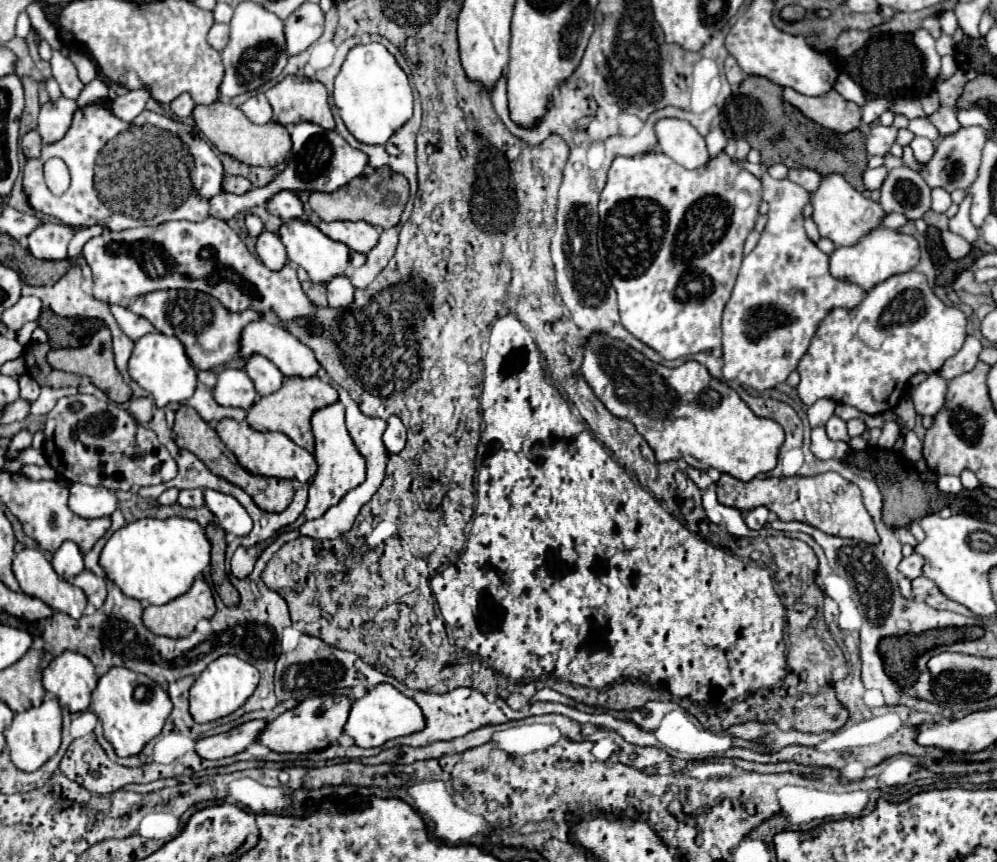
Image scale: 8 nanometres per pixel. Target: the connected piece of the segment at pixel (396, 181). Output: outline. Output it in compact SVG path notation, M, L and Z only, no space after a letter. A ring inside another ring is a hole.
M390 167L374 169L374 173L358 177L350 181L348 185L332 191L332 193L310 193L310 207L322 221L366 221L374 227L388 229L398 225L400 215L404 211L404 205L408 201L408 181L394 173Z

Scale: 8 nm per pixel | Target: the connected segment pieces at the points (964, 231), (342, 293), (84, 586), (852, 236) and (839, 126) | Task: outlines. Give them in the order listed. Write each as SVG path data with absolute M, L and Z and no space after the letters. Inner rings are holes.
M966 189L966 197L964 197L958 213L950 218L950 231L962 235L966 241L972 243L972 241L978 237L978 231L976 231L976 227L970 223L970 203L972 203L972 195L970 195L970 191Z
M336 275L332 281L328 281L326 291L330 307L348 307L352 303L354 287L346 275Z
M82 571L80 575L76 575L74 585L80 587L80 589L86 593L88 601L90 601L96 609L100 609L100 607L104 605L104 599L106 599L106 583L104 583L102 577L94 575L92 571Z
M842 175L824 177L820 187L810 195L810 203L814 207L812 219L818 225L820 235L834 241L836 247L858 245L868 233L872 233L876 227L880 227L882 219L886 217L886 211L880 207L880 203L866 199Z
M786 87L784 99L802 111L804 117L836 133L848 133L860 127L860 107L856 107L856 103L848 103L836 91L830 91L826 97L808 97Z

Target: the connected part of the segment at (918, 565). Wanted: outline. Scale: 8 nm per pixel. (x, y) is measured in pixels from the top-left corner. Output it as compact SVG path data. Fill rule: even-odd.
M914 551L910 557L904 557L902 563L898 565L900 573L902 573L904 577L908 577L908 579L920 577L920 575L922 575L922 567L924 567L924 557L922 557L920 553L916 553L916 551Z

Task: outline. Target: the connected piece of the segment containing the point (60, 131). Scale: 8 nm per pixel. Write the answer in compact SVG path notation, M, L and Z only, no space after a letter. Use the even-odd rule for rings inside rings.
M60 97L58 101L48 101L40 107L38 115L38 133L44 143L54 143L62 139L72 123L72 115L78 109L76 101Z

